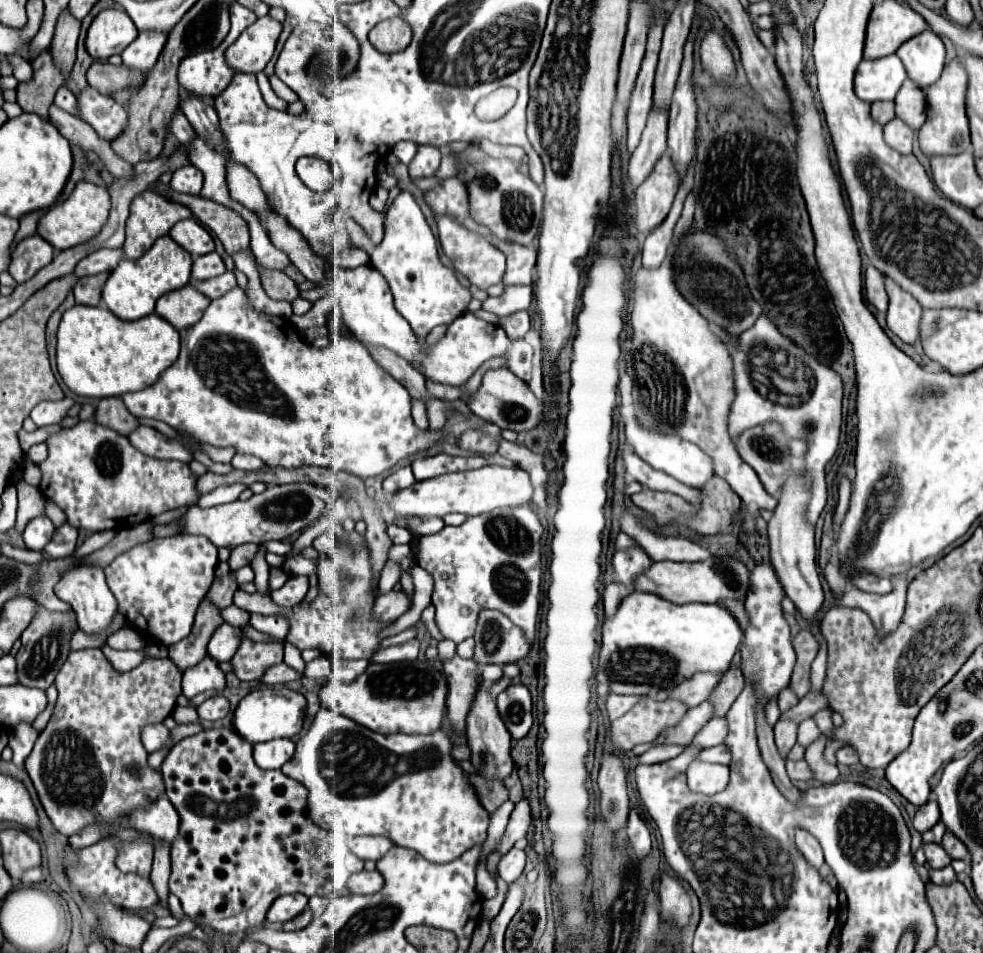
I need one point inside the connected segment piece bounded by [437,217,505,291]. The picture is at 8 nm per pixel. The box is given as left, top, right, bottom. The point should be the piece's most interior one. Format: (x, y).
(472, 256)

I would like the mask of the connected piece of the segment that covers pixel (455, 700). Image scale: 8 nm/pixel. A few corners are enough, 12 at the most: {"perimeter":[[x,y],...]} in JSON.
{"perimeter":[[473,659],[443,661],[447,723],[465,743],[481,673]]}

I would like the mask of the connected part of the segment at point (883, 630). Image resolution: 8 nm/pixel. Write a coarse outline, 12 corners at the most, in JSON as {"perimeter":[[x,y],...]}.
{"perimeter":[[907,581],[889,595],[854,587],[832,606],[863,609],[885,639],[905,613]]}

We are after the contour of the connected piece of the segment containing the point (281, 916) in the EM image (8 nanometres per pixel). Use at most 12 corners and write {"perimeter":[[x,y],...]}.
{"perimeter":[[281,895],[267,911],[271,923],[287,923],[307,909],[307,897]]}

